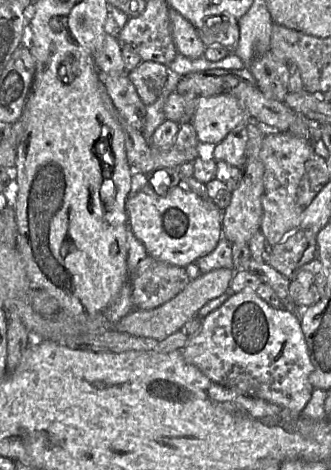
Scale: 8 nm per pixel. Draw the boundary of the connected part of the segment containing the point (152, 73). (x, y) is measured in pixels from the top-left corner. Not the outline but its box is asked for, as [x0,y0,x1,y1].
[127,61,167,107]

